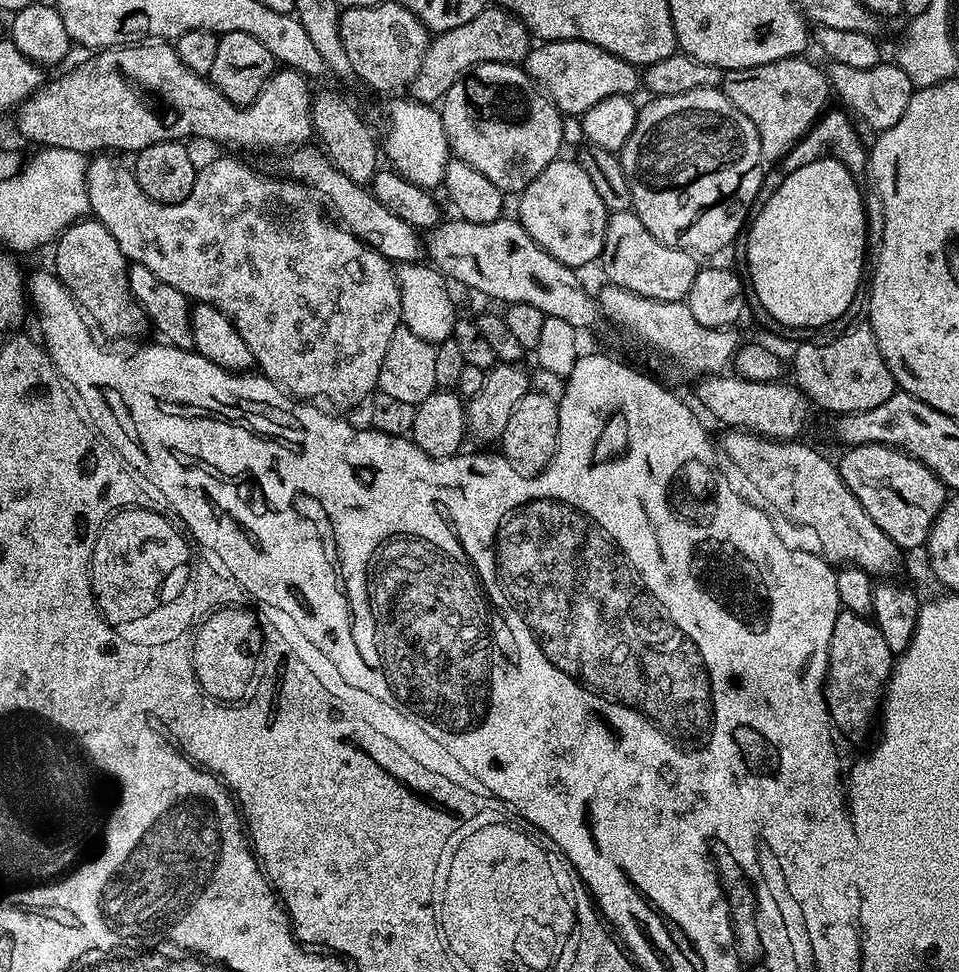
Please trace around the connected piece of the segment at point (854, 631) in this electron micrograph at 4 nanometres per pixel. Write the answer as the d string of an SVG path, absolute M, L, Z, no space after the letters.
M843 609L835 619L830 636L828 678L825 683L829 719L839 733L860 736L871 726L892 674L893 663L894 653L886 645L876 624L869 617Z

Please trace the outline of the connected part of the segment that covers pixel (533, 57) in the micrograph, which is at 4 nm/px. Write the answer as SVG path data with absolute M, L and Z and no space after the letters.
M545 40L537 43L537 45L537 48L535 45L529 51L528 56L522 62L522 67L527 72L528 77L539 86L541 92L556 103L556 109L564 116L581 117L586 110L590 110L590 106L598 106L598 102L602 102L602 98L632 96L635 93L635 88L639 89L641 87L642 72L637 65L626 62L590 42L582 42L581 40Z

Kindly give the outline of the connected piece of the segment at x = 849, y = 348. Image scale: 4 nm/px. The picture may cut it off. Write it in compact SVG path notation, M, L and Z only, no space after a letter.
M860 322L857 328L849 330L845 336L840 336L837 340L828 340L825 344L800 344L796 348L796 353L790 360L790 376L797 388L808 397L813 405L825 408L831 414L849 416L862 410L874 410L874 406L879 406L881 402L886 402L897 392L896 377L890 374L890 366L882 358L882 350L878 350L878 342L874 338L872 329L867 323Z

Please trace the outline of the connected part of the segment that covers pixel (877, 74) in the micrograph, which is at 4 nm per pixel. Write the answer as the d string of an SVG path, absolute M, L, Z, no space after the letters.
M881 62L870 66L866 70L858 70L854 66L845 64L832 64L827 69L826 75L830 81L833 93L840 95L840 100L845 109L853 117L865 120L870 127L876 128L877 133L886 131L890 126L906 114L906 106L914 91L910 78L906 78L906 70L902 70L895 62Z

